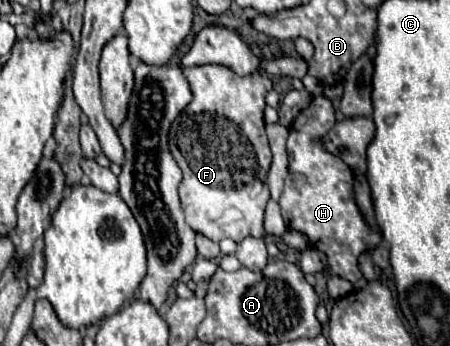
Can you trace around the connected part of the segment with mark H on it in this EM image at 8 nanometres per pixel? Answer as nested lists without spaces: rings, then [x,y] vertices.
[[[315,96],[311,104],[295,118],[289,130],[287,154],[289,154],[289,176],[285,178],[285,190],[279,206],[287,228],[301,230],[307,234],[309,244],[323,250],[329,258],[329,272],[351,282],[361,278],[357,258],[361,252],[381,242],[381,234],[371,230],[355,204],[353,194],[353,172],[351,168],[321,148],[321,136],[335,126],[335,110],[323,96]]]

